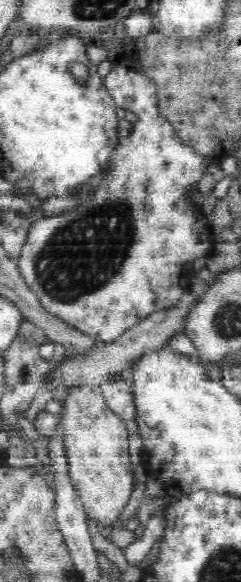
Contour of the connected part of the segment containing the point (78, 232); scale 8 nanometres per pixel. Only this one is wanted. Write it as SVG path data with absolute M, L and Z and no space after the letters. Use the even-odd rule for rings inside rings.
M129 55L125 56L118 65L114 65L109 74L104 76L105 86L111 92L112 97L115 99L116 105L128 111L132 111L139 116L136 123L133 124L132 133L128 136L119 137L119 148L112 153L110 158L110 166L107 167L106 173L102 183L94 189L94 195L91 199L84 203L78 203L77 206L70 207L58 217L55 215L46 216L36 223L31 224L29 234L21 251L21 256L17 267L19 273L28 284L28 287L33 291L33 294L38 298L40 306L50 316L54 316L63 324L70 328L74 328L89 336L94 336L102 343L115 342L124 332L130 330L139 321L146 319L148 315L155 311L160 311L176 305L182 297L182 293L189 289L191 285L191 276L196 273L194 269L194 261L198 257L207 257L210 254L212 245L210 244L211 231L208 231L208 224L206 225L205 217L202 215L193 215L192 205L188 203L184 191L190 183L199 181L202 174L205 172L209 165L207 156L196 153L192 147L182 142L176 129L161 115L159 111L159 103L157 100L157 87L152 80L148 79L144 72L140 70L140 61L138 56ZM92 281L98 281L98 289L92 287Z

